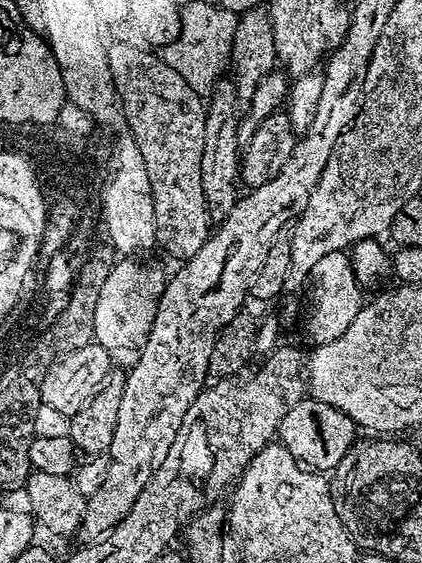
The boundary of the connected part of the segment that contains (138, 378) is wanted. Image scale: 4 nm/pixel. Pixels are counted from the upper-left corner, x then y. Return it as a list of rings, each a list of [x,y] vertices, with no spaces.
[[[333,51],[327,64],[322,70],[324,78],[321,97],[313,123],[306,133],[297,137],[292,156],[286,165],[282,166],[279,173],[269,182],[247,191],[246,196],[237,197],[234,210],[217,225],[218,230],[215,229],[209,235],[204,244],[204,251],[183,261],[177,267],[180,269],[173,276],[167,277],[164,292],[157,302],[157,312],[154,314],[153,325],[150,326],[149,337],[138,351],[136,365],[129,370],[124,382],[122,381],[117,424],[114,426],[113,441],[106,451],[106,478],[102,478],[102,486],[98,486],[98,490],[94,490],[94,494],[87,497],[84,517],[80,523],[79,535],[85,536],[85,541],[99,540],[111,528],[118,526],[118,522],[122,522],[122,518],[130,514],[130,506],[138,502],[138,494],[142,494],[146,482],[150,482],[150,474],[154,474],[154,470],[162,466],[162,461],[166,459],[166,453],[174,442],[174,434],[178,434],[178,426],[182,426],[182,418],[186,418],[186,410],[190,410],[190,402],[194,402],[194,398],[198,398],[200,391],[206,387],[214,338],[218,338],[222,326],[226,326],[226,322],[230,322],[230,318],[234,318],[237,312],[245,307],[244,300],[249,299],[250,282],[258,266],[262,266],[262,258],[266,258],[272,240],[278,233],[285,231],[286,225],[305,208],[308,196],[325,170],[338,138],[357,116],[360,101],[363,99],[368,63],[356,56],[340,56]]]

